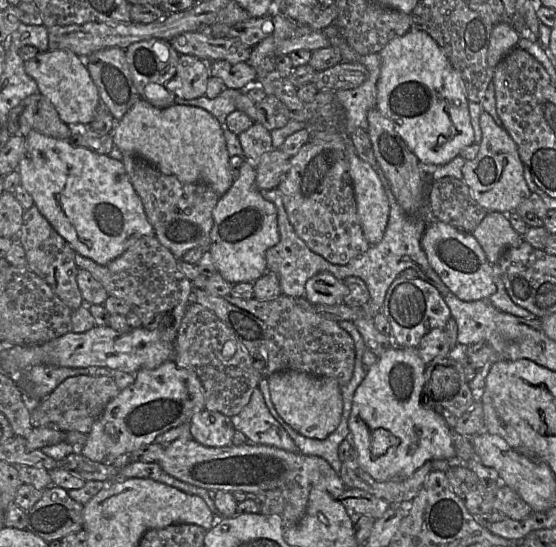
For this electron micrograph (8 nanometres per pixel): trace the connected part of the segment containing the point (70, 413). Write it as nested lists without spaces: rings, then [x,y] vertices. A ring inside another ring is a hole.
[[[78,375],[61,382],[45,399],[41,400],[31,413],[32,424],[36,428],[48,428],[63,432],[77,431],[88,434],[101,416],[107,404],[119,394],[112,377]]]

